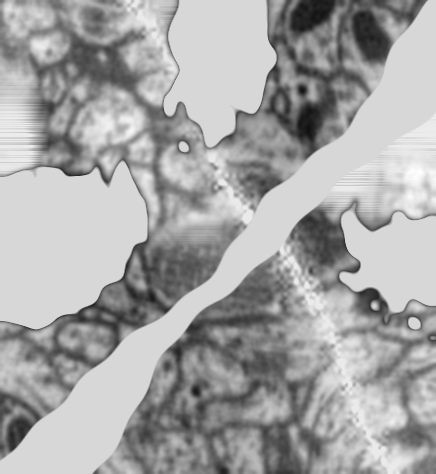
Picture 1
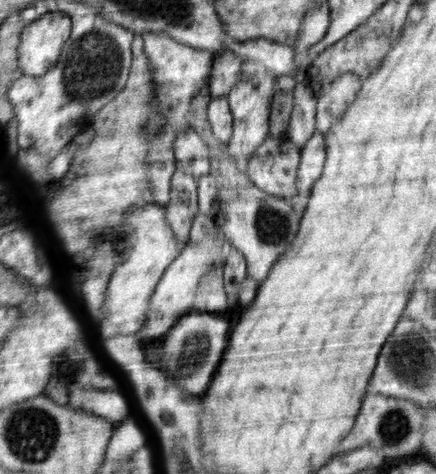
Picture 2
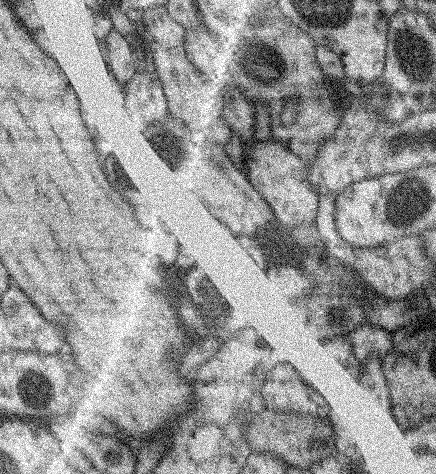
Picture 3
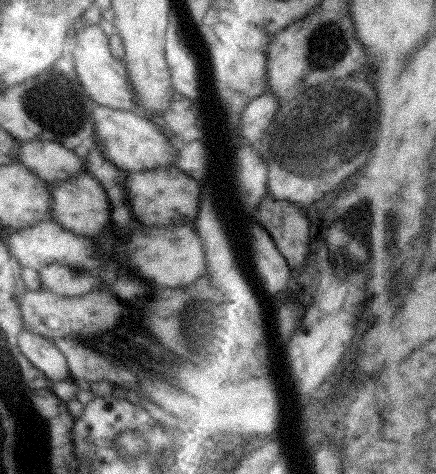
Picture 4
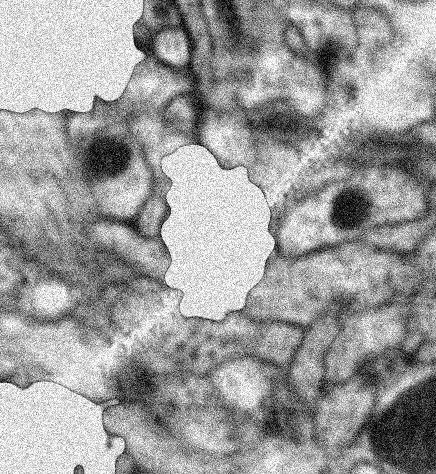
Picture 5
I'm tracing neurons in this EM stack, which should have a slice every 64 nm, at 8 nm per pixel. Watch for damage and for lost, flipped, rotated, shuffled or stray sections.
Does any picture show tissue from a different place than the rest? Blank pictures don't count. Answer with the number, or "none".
4

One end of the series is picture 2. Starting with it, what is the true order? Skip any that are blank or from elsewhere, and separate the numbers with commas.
2, 3, 5, 1

